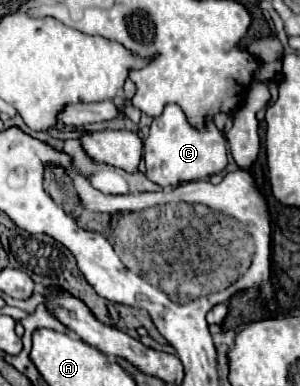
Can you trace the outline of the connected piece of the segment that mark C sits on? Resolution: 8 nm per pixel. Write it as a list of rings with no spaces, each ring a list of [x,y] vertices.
[[[167,105],[165,111],[159,117],[155,117],[149,127],[149,137],[143,145],[143,159],[145,159],[147,179],[161,187],[169,187],[185,181],[207,179],[213,173],[225,169],[227,143],[215,125],[197,131],[187,123],[179,105]]]

